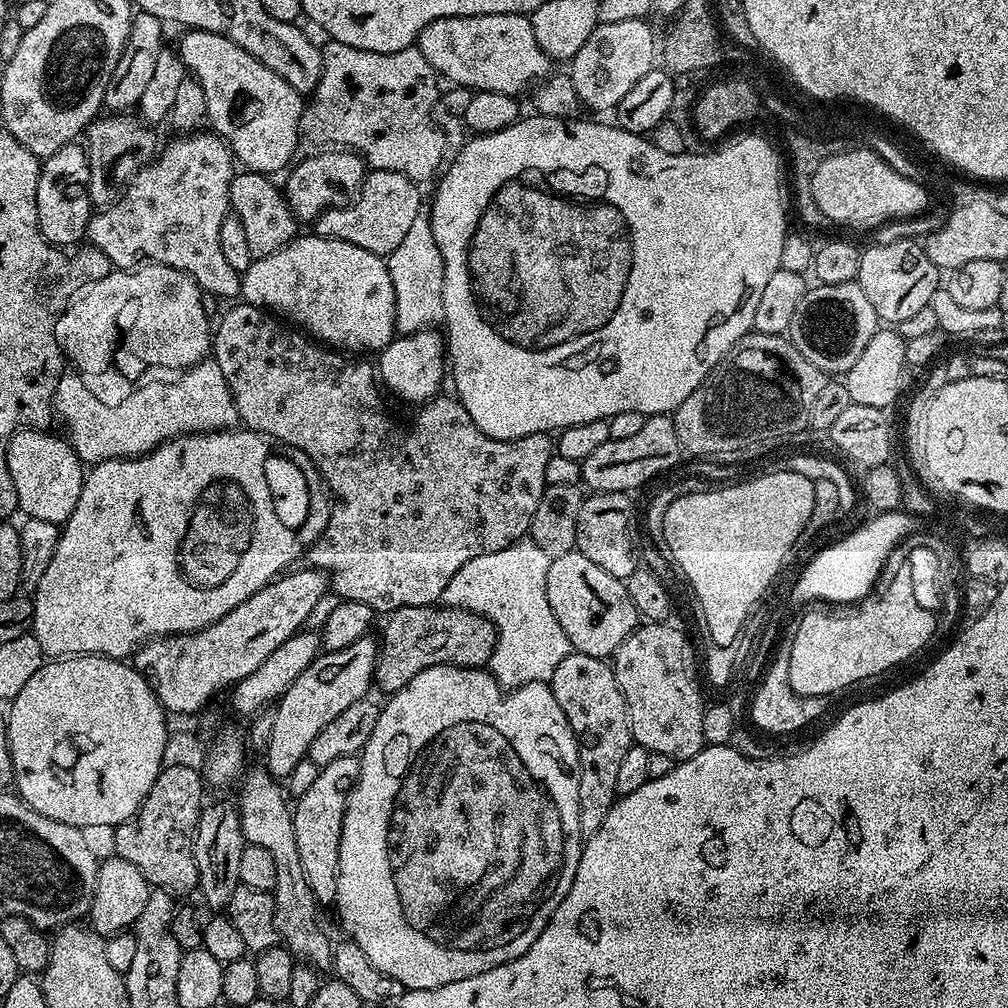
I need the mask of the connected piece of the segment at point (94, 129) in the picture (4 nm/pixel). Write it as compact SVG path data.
M104 114L92 121L86 129L88 144L86 151L88 154L88 165L90 166L90 182L88 183L88 193L93 209L110 208L124 194L124 189L132 183L133 176L140 169L151 164L158 155L158 143L151 127L146 126L143 119L132 114Z

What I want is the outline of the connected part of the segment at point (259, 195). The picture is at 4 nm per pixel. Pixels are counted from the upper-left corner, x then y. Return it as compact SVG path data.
M240 170L233 175L232 185L230 186L230 198L228 199L231 211L240 219L242 226L246 230L246 243L250 246L250 254L253 260L266 258L266 254L274 254L282 250L289 242L296 239L298 235L298 221L292 208L284 198L283 191L275 184L271 175L263 172L249 172Z

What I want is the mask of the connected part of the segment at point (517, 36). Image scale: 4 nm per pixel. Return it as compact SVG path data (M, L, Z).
M511 12L510 14L482 14L481 16L443 16L434 22L427 24L420 31L418 47L422 55L425 56L427 62L436 72L437 77L449 80L452 84L461 84L467 90L475 90L477 92L501 92L507 96L519 97L520 92L527 93L537 82L544 79L550 72L550 61L548 55L544 53L542 48L538 46L538 40L534 38L534 30L532 29L531 19L523 12Z

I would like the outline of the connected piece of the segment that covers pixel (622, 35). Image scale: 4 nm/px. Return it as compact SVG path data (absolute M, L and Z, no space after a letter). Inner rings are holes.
M647 19L634 22L597 23L590 38L586 38L585 44L582 45L582 50L578 50L578 54L572 56L570 75L574 82L574 90L585 109L593 108L596 112L604 112L607 108L608 111L616 109L618 102L622 102L622 98L626 98L626 94L634 86L634 82L638 82L638 78L642 78L642 74L653 71L655 64L652 63L655 60L657 63L658 60L658 36L652 33L652 28L648 23Z

